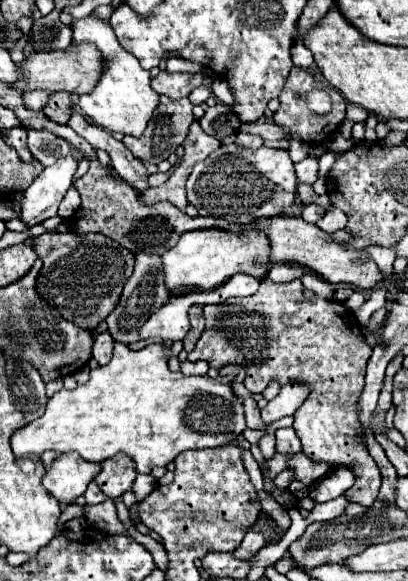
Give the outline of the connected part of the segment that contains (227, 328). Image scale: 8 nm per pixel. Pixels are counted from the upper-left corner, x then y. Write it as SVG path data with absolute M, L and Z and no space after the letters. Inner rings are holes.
M270 278L260 282L260 288L250 298L234 298L218 306L204 306L206 330L202 332L196 348L188 354L188 360L208 360L212 368L222 368L226 364L238 364L246 370L246 388L252 394L260 394L268 382L278 380L286 382L308 382L312 386L310 396L294 414L294 430L302 442L302 452L316 464L326 462L330 468L348 468L354 472L356 482L344 496L350 502L372 506L380 490L380 470L372 456L366 450L366 444L360 444L356 436L352 436L352 428L356 428L356 400L360 400L360 392L364 390L366 364L372 354L372 346L368 346L366 338L360 332L360 324L354 314L340 302L324 300L320 296L306 298L304 286L300 278L284 284L276 284Z

